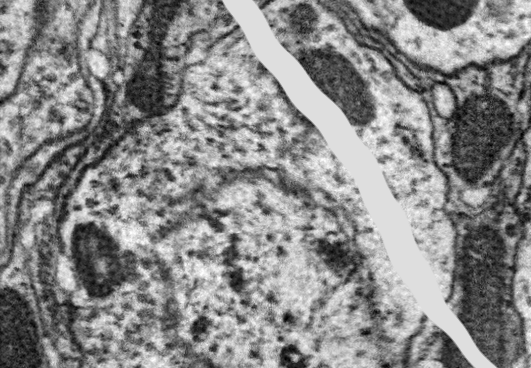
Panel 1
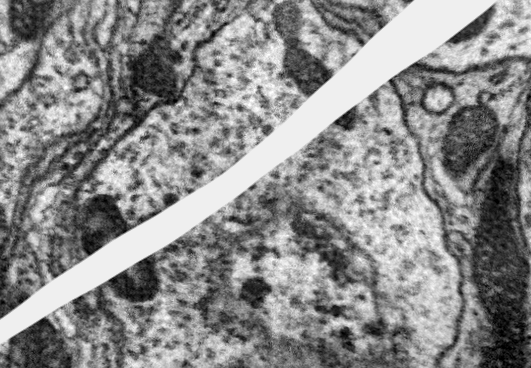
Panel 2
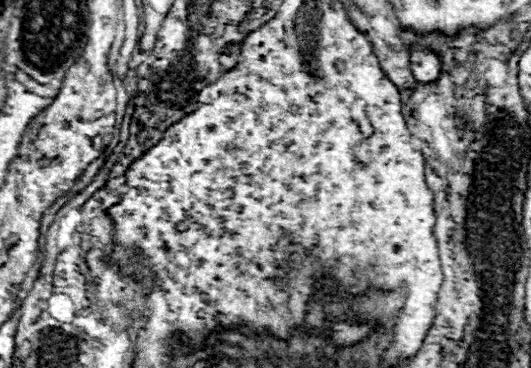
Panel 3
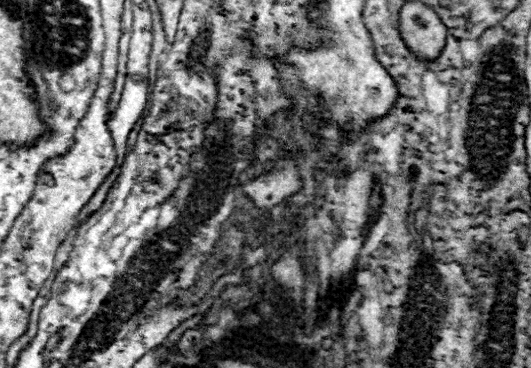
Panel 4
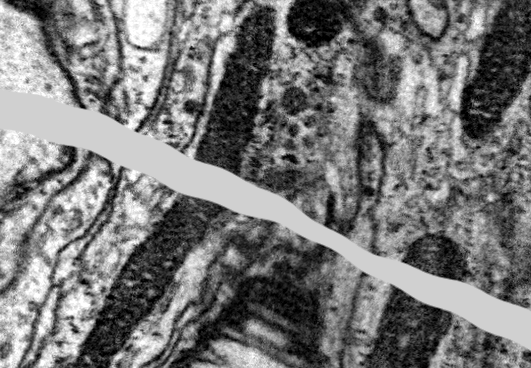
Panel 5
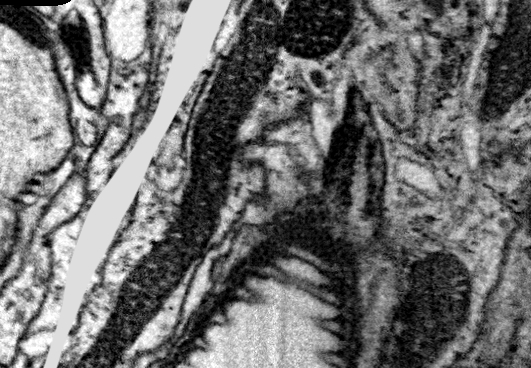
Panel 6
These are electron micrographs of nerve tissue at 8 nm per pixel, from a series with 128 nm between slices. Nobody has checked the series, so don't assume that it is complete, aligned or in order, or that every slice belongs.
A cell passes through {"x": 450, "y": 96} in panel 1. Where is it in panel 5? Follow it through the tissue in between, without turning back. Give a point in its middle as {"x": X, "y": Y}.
{"x": 424, "y": 0}

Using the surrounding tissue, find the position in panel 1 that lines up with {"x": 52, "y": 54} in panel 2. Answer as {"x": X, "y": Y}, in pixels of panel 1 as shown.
{"x": 60, "y": 73}

